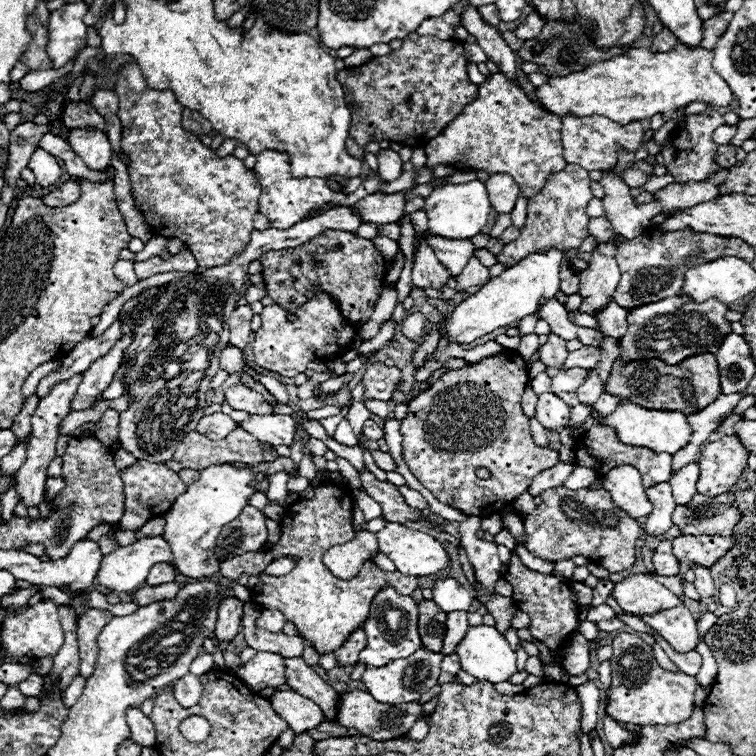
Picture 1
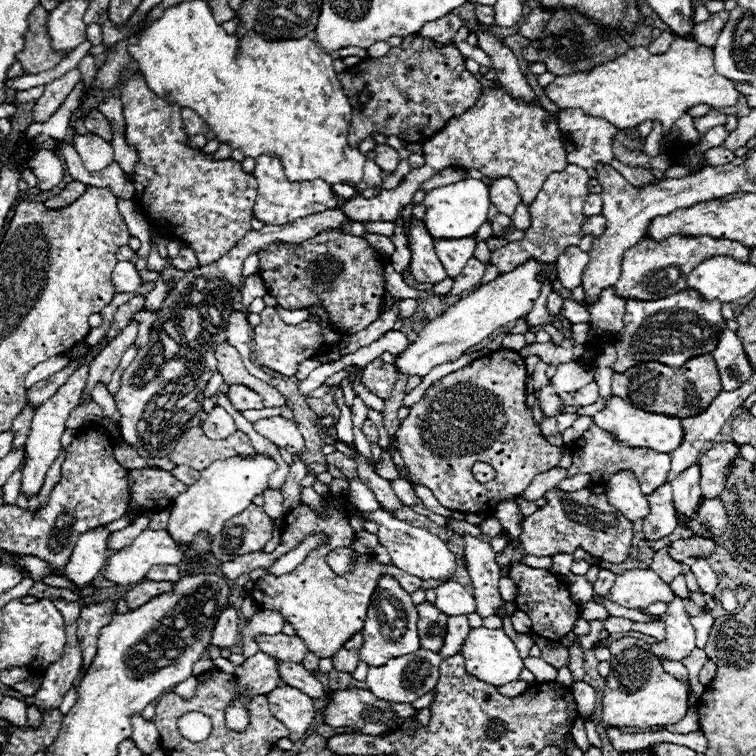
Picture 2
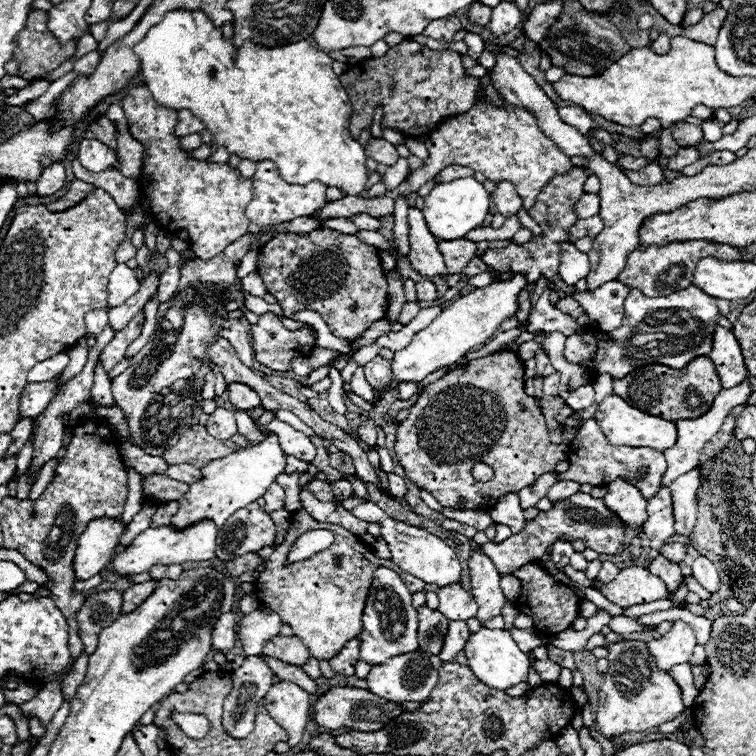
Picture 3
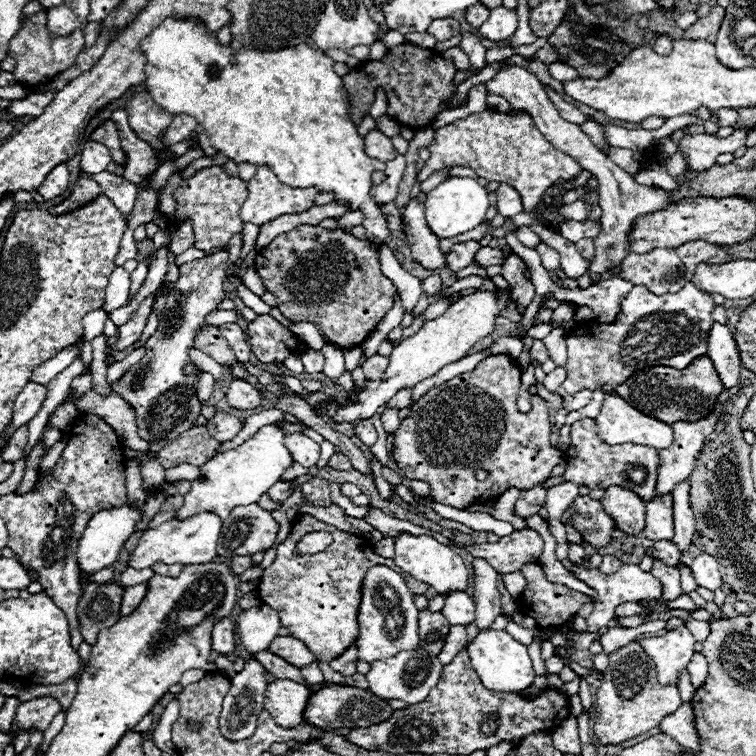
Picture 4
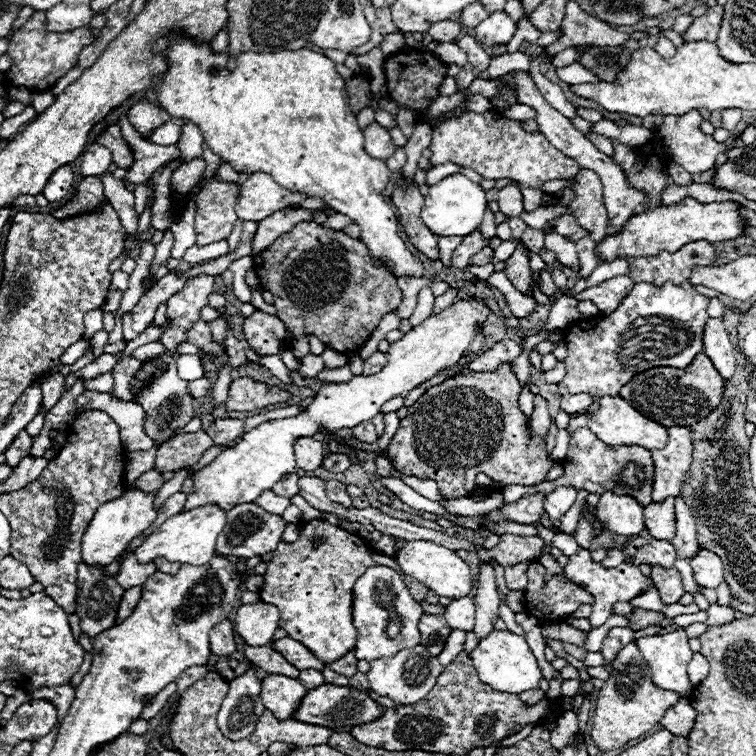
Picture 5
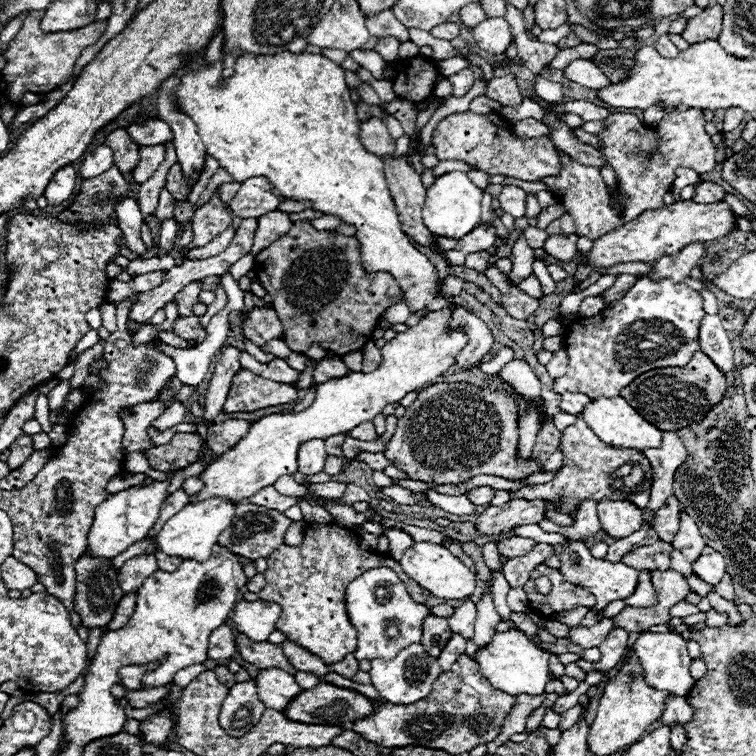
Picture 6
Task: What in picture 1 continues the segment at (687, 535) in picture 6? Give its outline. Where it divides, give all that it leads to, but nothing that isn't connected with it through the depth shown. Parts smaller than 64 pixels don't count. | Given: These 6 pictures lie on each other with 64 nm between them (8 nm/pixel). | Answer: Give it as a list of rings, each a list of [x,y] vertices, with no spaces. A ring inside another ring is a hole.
[[[692,462],[692,464],[680,468],[680,472],[676,472],[668,480],[670,486],[672,486],[672,492],[674,492],[674,502],[676,504],[688,504],[698,494],[698,490],[696,490],[698,476],[700,476],[698,464]]]

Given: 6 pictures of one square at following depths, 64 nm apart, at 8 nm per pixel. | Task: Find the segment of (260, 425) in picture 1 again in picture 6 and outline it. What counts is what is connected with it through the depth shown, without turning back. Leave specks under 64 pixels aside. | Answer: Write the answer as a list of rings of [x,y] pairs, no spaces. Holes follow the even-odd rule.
[[[310,440],[308,444],[300,446],[300,460],[298,460],[298,472],[304,476],[318,474],[324,470],[328,454],[324,450],[324,440]]]

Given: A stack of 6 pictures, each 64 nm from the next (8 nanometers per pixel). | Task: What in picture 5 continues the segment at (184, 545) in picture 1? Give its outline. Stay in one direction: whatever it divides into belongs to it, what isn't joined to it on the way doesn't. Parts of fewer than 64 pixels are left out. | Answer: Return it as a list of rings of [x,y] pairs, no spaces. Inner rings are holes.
[[[480,300],[454,302],[440,314],[432,314],[422,324],[414,326],[398,342],[392,342],[388,346],[386,352],[388,362],[382,368],[382,372],[370,376],[354,376],[350,382],[324,384],[316,392],[314,402],[302,414],[294,418],[268,420],[256,426],[254,430],[246,432],[234,448],[222,450],[214,462],[210,462],[206,468],[202,468],[192,476],[196,480],[196,490],[188,494],[184,510],[198,508],[208,502],[220,504],[224,510],[230,510],[236,504],[254,502],[264,490],[270,490],[284,474],[296,472],[296,458],[294,458],[296,438],[314,436],[316,432],[322,430],[336,432],[340,428],[354,428],[360,422],[372,420],[380,412],[380,406],[384,402],[396,396],[406,396],[422,382],[454,366],[462,358],[468,344],[472,342],[476,334],[474,326],[482,324],[488,312],[490,308],[484,306]]]

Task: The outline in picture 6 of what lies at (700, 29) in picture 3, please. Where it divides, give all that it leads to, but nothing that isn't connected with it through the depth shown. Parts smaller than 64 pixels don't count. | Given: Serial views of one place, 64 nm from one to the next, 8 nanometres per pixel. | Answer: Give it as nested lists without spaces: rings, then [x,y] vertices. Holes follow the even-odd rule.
[[[708,6],[702,14],[688,18],[688,24],[682,32],[682,38],[688,44],[696,44],[700,40],[718,38],[722,30],[722,6]]]

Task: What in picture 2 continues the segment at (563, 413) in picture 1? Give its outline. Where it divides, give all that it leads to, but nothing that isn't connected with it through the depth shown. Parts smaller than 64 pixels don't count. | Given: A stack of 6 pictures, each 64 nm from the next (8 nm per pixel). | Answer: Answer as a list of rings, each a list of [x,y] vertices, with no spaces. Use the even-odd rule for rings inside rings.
[[[552,382],[540,392],[540,400],[542,400],[542,410],[544,410],[546,416],[552,416],[556,410],[562,412],[562,410],[560,410],[560,408],[562,408],[562,402],[560,402],[560,398],[554,394]]]

